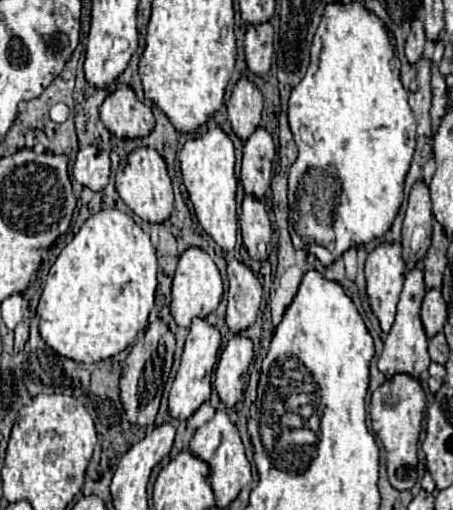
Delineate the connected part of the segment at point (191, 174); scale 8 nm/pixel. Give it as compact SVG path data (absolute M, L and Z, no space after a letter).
M210 127L204 135L194 141L186 141L180 155L180 171L182 181L188 191L188 197L194 205L194 213L198 217L200 227L214 239L214 243L230 253L236 245L238 233L238 217L236 217L236 177L234 177L234 145L228 135L220 127Z

